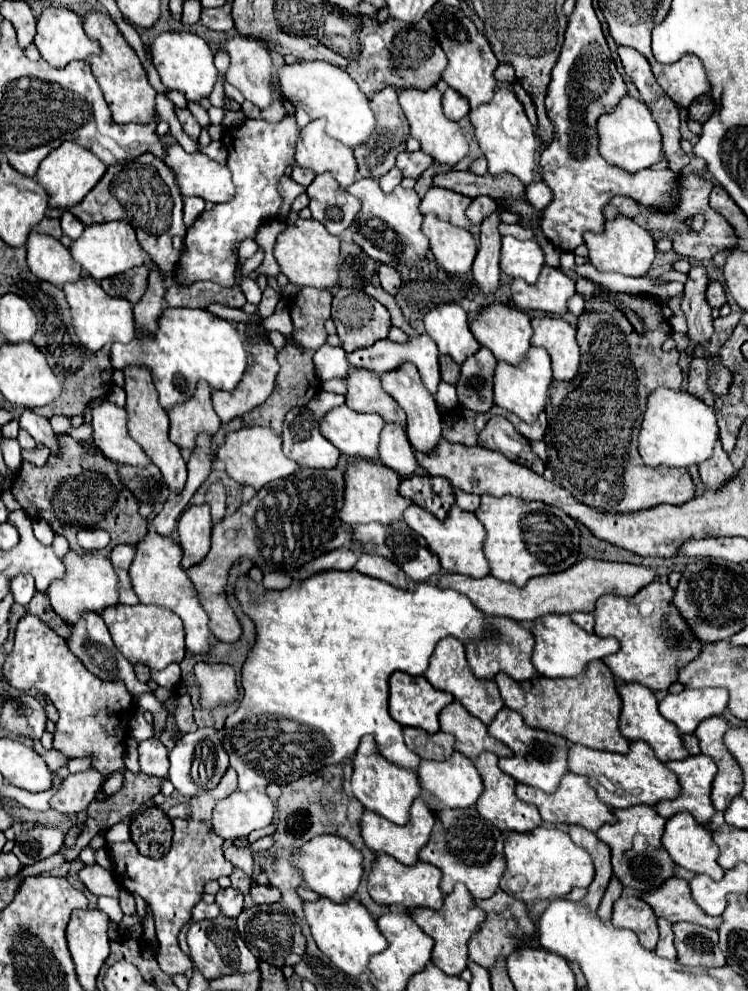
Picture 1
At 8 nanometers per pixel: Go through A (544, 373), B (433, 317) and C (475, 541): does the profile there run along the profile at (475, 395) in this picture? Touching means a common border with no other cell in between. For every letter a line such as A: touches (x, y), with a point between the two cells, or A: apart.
A: touches (493, 383)
B: touches (471, 356)
C: apart

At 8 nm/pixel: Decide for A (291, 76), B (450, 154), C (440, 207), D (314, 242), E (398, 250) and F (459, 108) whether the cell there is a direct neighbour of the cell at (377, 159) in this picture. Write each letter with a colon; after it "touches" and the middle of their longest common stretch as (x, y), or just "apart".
A: touches (377, 125)
B: touches (403, 113)
C: apart
D: apart
E: touches (368, 177)
F: apart

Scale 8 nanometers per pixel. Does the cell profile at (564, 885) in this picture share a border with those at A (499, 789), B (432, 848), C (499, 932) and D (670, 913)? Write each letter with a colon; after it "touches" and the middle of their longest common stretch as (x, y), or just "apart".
A: touches (525, 832)
B: touches (505, 863)
C: touches (514, 895)
D: apart

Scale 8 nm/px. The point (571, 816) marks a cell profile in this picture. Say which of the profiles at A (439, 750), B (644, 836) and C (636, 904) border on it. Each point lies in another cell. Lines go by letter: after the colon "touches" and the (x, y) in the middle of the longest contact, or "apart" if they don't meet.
A: apart
B: touches (609, 823)
C: apart

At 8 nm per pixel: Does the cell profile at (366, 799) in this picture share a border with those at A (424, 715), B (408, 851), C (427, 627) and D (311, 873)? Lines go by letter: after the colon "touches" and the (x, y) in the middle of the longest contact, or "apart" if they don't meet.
A: apart
B: touches (390, 820)
C: touches (381, 754)
D: apart

